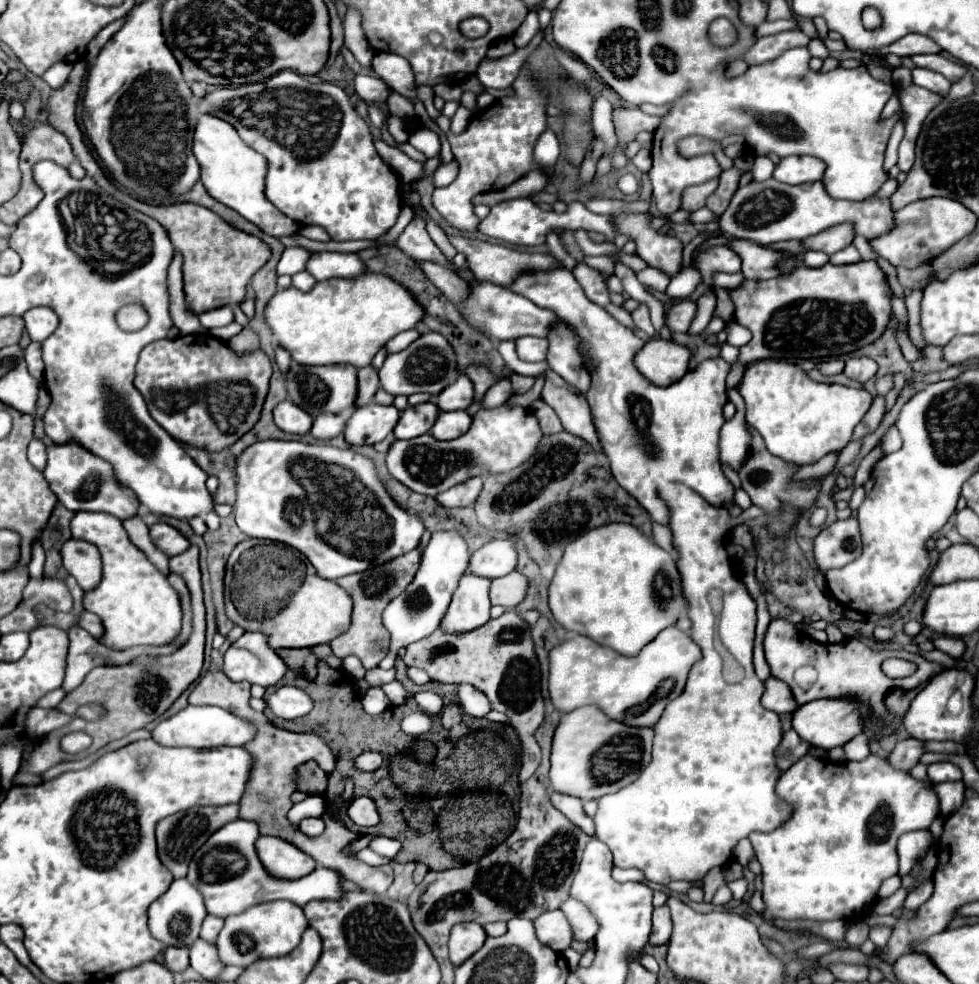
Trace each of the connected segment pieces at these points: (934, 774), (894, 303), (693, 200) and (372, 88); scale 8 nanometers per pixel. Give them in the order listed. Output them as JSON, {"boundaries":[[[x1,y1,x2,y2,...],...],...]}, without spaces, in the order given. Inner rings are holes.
{"boundaries":[[[936,762,928,766,928,778,934,784,948,782,948,780,962,780,962,770,952,762]],[[892,294,891,296,891,306,893,310,893,315,902,322,908,321,907,309,905,302]],[[712,178,712,180,708,180,708,182,704,182,704,184,692,186,692,190,684,190,684,196,682,196,682,200,684,200,684,204,686,204,684,208,690,210,690,212,702,208,704,202,706,202,706,198,708,198,716,188,718,188,718,178]],[[360,74,360,76,356,76,356,92,366,104,376,106,388,118,388,114,390,114,388,112,388,98,392,94,392,88,384,80]]]}

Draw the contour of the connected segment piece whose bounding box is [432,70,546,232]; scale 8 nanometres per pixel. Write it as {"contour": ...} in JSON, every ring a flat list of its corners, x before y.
{"contour":[[522,70,516,82,512,84,514,96,504,96,496,100,488,110,480,110,470,118,468,128,462,134,450,134,450,119,444,114,438,116,438,128,448,136,452,154,460,164,458,178,446,188,434,188,432,204,440,216,460,232,476,232,480,219,472,214,472,196,480,192,502,190,522,178,528,170,542,170,532,160,532,148,546,128,546,98,544,92,530,80,528,72]]}

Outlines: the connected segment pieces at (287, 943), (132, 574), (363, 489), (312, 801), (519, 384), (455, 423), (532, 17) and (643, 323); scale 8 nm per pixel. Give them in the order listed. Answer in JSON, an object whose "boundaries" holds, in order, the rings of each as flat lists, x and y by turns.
{"boundaries":[[[272,900,256,904,242,914,226,918,226,924,218,936,220,960,230,966,250,966,260,958,280,958,292,952,300,944,300,936,306,930,308,920,302,908,290,900]],[[78,512,72,522,70,522,70,530,72,530,72,538,80,538,86,540,90,544,96,544,100,554,102,554,102,564,104,564,104,574,102,574,102,582,96,590,86,592,84,594,84,608,98,614,102,618,102,624,106,628,106,634,100,638,102,644,110,646,110,648,130,648,130,646,162,646,168,644,178,632,180,632,180,622,182,622,182,610,180,610,180,600,178,594,172,590,172,586,168,584,166,576,162,576,144,556,144,552,140,552,130,540,128,534,122,526,122,520,118,520,112,514,104,514,104,512]],[[262,440,252,444,236,460,236,524,250,538,268,538,300,550,316,568,320,578,338,580,346,574,364,572,366,568,382,566,406,552,412,552,422,534,424,524,416,516,398,508,386,494,376,476,374,462,350,448,316,446,304,442]],[[308,796,306,800,302,800,290,808,288,820,292,824,298,824,300,820,310,818,310,816,322,816,322,812,324,812,324,798,322,796]],[[512,374,512,376,510,376,510,382,512,382,512,388,514,388,516,394,524,394,526,390,532,388,534,378,530,378,530,376,520,376,520,374]],[[440,412,430,434,436,440,454,440,456,436,462,436,470,424,472,418,466,412]],[[530,12,528,16,526,16,526,20,524,20,524,24,518,28,518,32,514,34,514,44,516,44,516,48,524,48,524,46,528,46,528,42,532,40,532,36,536,34,540,30,540,24,538,24,538,16,536,16,536,12]],[[640,304,640,306,632,312,632,320,634,320,634,324,636,324,640,330,644,330,646,334,654,334,654,326,652,326,652,322,650,322,650,310,648,310,646,304]]]}

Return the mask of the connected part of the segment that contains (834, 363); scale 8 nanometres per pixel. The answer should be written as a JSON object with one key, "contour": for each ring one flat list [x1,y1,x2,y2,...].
{"contour":[[826,360,826,362,816,364,816,368,818,368,822,374,840,374,840,372,844,370,844,362,842,362,842,360]]}

